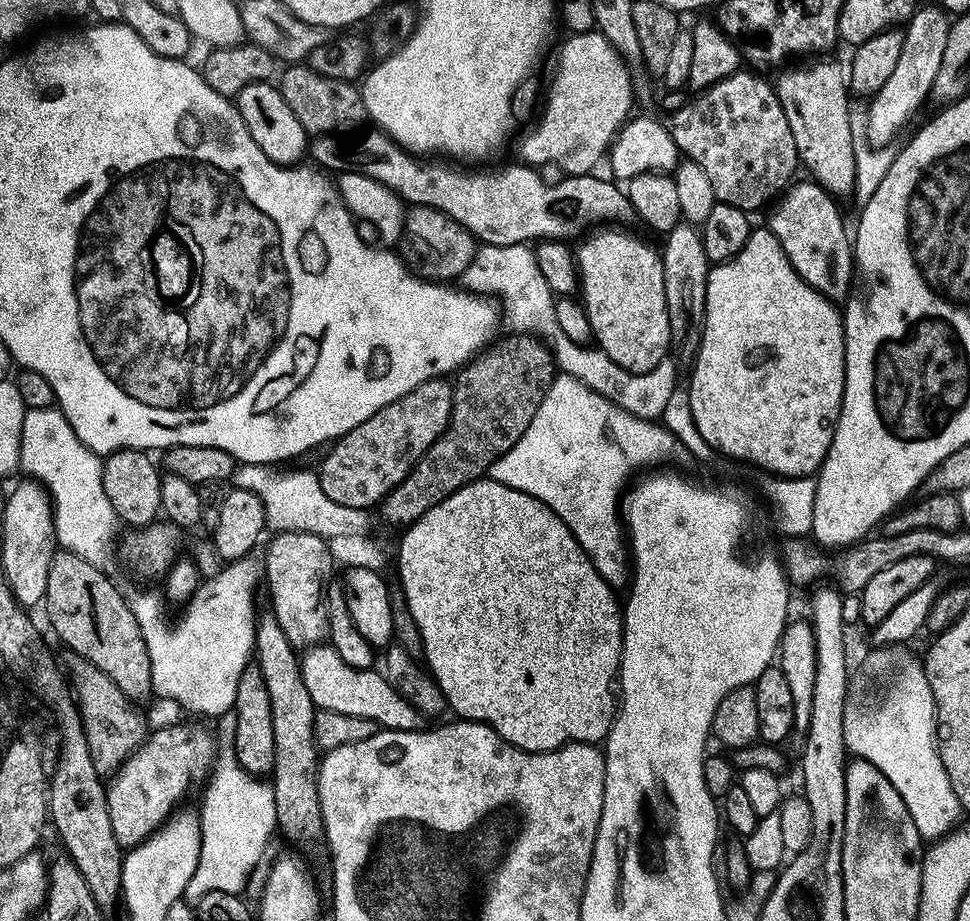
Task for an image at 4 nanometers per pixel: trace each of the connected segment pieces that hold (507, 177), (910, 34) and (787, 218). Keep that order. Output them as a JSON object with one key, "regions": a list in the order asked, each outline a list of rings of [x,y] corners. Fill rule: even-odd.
{"regions":[[[[374,132],[370,138],[370,146],[370,152],[362,152],[358,156],[359,162],[364,164],[360,168],[363,174],[394,191],[411,207],[424,206],[444,212],[454,221],[458,221],[483,245],[516,245],[545,240],[567,241],[574,232],[576,213],[584,214],[588,220],[618,220],[632,212],[632,204],[627,193],[621,187],[619,189],[614,184],[615,181],[598,178],[593,173],[565,175],[561,177],[560,182],[552,184],[542,180],[535,167],[520,162],[486,172],[464,172],[442,164],[426,164],[418,161],[421,159],[381,132]]],[[[939,6],[919,7],[908,21],[896,67],[886,84],[871,97],[866,108],[866,138],[874,147],[891,145],[902,126],[931,95],[934,78],[941,69],[943,51],[946,50],[951,21]]],[[[812,180],[800,184],[798,182],[793,183],[777,201],[779,204],[766,224],[769,231],[773,232],[778,238],[784,256],[791,262],[792,268],[795,269],[797,274],[816,292],[820,292],[828,299],[838,302],[845,299],[852,288],[854,250],[849,233],[848,236],[846,234],[842,216],[833,200],[835,199],[831,196],[831,193]]]]}

